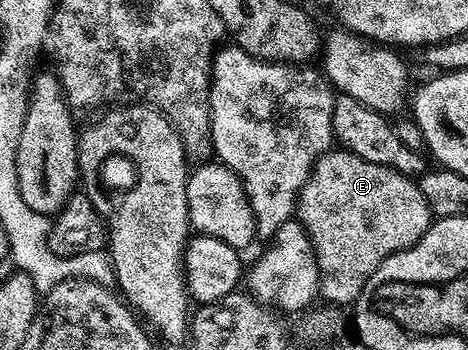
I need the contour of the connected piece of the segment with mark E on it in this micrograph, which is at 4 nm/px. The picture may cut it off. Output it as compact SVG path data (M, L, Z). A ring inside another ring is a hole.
M330 149L314 166L307 184L302 188L297 203L299 221L313 241L317 253L317 266L321 269L319 294L326 303L337 308L352 307L363 292L367 280L396 250L411 248L429 230L431 215L429 205L420 185L410 175L371 164L349 150Z

